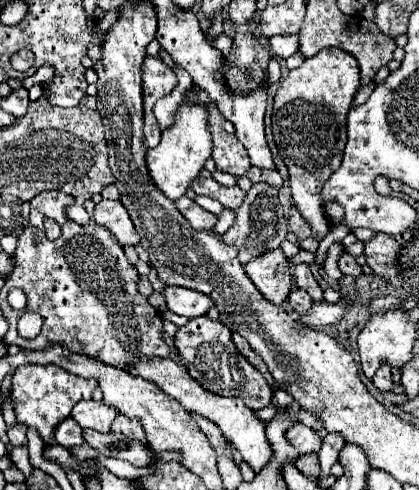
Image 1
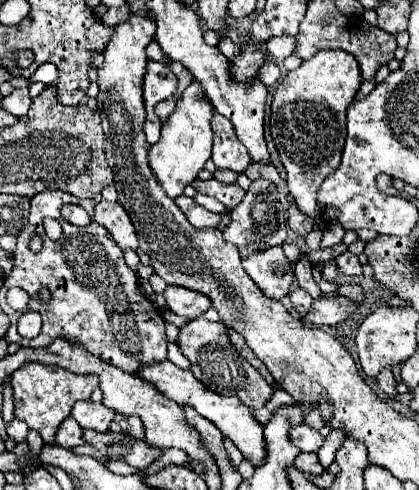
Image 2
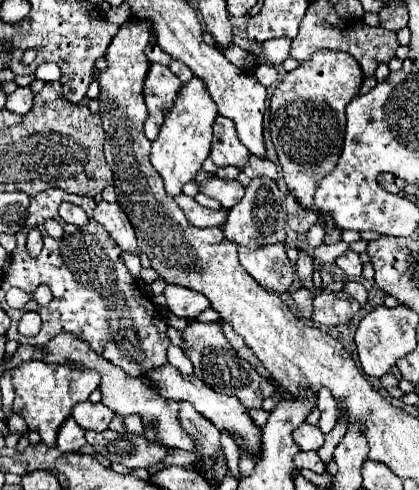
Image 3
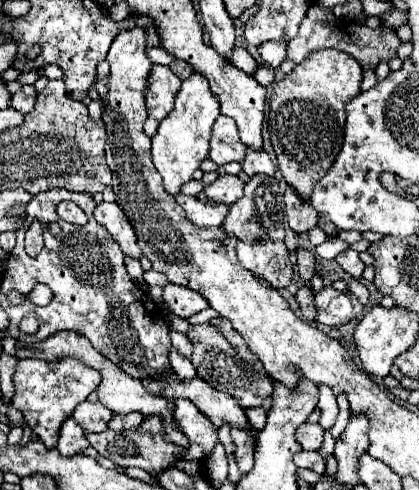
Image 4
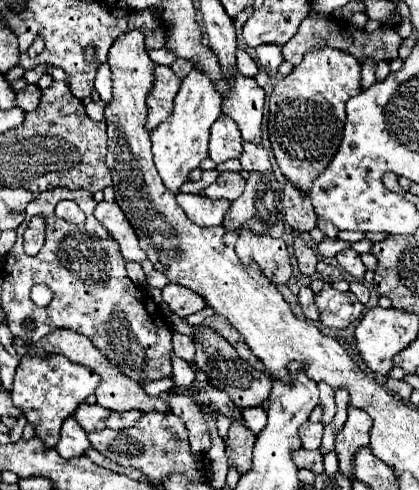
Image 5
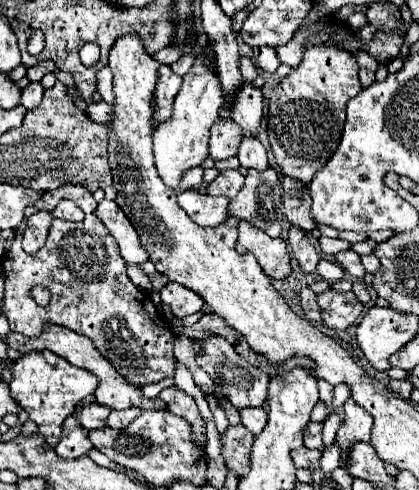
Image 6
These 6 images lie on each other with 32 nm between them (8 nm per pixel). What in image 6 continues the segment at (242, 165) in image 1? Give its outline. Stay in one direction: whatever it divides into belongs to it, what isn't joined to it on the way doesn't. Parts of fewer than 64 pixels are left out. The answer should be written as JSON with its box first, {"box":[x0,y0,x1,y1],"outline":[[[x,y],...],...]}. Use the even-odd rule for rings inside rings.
{"box":[210,122,242,160],"outline":[[[216,122],[212,126],[212,136],[210,136],[210,158],[224,160],[236,156],[240,140],[242,140],[240,126],[236,126],[234,122]]]}

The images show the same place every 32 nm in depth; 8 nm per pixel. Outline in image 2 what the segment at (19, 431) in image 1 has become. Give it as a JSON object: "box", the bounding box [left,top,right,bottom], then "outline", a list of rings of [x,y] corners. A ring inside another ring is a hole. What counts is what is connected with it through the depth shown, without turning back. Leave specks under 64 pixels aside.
{"box":[8,420,28,442],"outline":[[[12,420],[10,424],[8,424],[8,436],[10,438],[14,438],[16,442],[22,442],[24,438],[26,438],[26,434],[28,434],[28,426],[24,424],[24,420]]]}

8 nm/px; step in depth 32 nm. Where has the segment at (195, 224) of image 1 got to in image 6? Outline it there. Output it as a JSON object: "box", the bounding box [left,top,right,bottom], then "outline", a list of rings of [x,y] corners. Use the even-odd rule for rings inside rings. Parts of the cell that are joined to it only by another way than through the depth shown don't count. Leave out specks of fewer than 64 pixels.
{"box":[178,190,230,226],"outline":[[[186,190],[178,194],[178,204],[184,212],[200,226],[218,226],[228,218],[230,198],[226,196],[208,196],[198,190]]]}

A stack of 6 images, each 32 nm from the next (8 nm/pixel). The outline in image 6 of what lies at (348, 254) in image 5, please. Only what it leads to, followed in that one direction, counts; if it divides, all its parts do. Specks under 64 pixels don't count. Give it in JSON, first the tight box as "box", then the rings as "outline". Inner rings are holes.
{"box":[336,250,364,280],"outline":[[[344,250],[344,252],[338,252],[336,256],[336,262],[346,270],[346,272],[350,272],[352,276],[356,276],[356,278],[360,278],[360,280],[364,280],[364,268],[362,268],[362,262],[360,262],[360,256],[354,252],[354,250]]]}

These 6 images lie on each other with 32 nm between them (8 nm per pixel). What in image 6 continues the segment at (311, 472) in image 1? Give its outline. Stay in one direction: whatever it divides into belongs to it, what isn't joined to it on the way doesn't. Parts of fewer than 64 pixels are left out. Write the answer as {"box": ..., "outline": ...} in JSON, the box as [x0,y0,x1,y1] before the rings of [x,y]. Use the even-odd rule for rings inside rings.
{"box":[292,446,322,468],"outline":[[[304,446],[296,448],[296,452],[292,452],[292,460],[294,460],[296,468],[320,468],[320,464],[318,464],[320,456],[322,456],[320,450],[308,450]]]}

